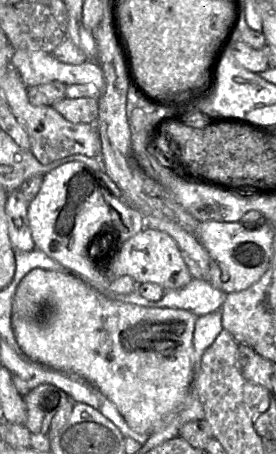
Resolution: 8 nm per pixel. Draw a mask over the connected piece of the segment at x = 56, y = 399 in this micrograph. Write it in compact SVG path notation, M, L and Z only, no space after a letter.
M43 383L32 388L23 399L27 411L24 426L31 433L47 434L53 417L70 396L56 385Z

